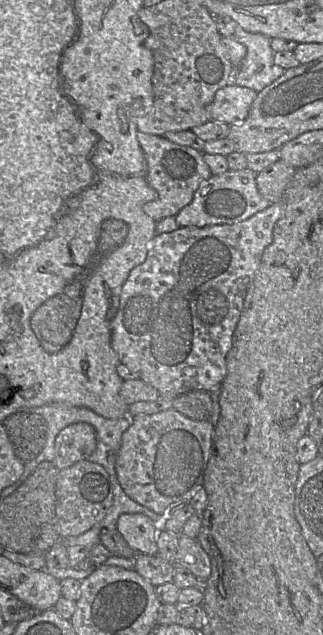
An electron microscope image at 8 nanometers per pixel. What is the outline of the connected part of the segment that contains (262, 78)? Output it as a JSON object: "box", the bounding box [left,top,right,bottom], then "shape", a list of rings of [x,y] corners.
{"box":[232,27,285,92],"shape":[[[237,27],[232,36],[246,47],[246,55],[237,68],[234,68],[232,83],[260,92],[266,86],[278,79],[285,71],[274,62],[275,51],[271,48],[271,38],[259,33],[252,33]]]}

